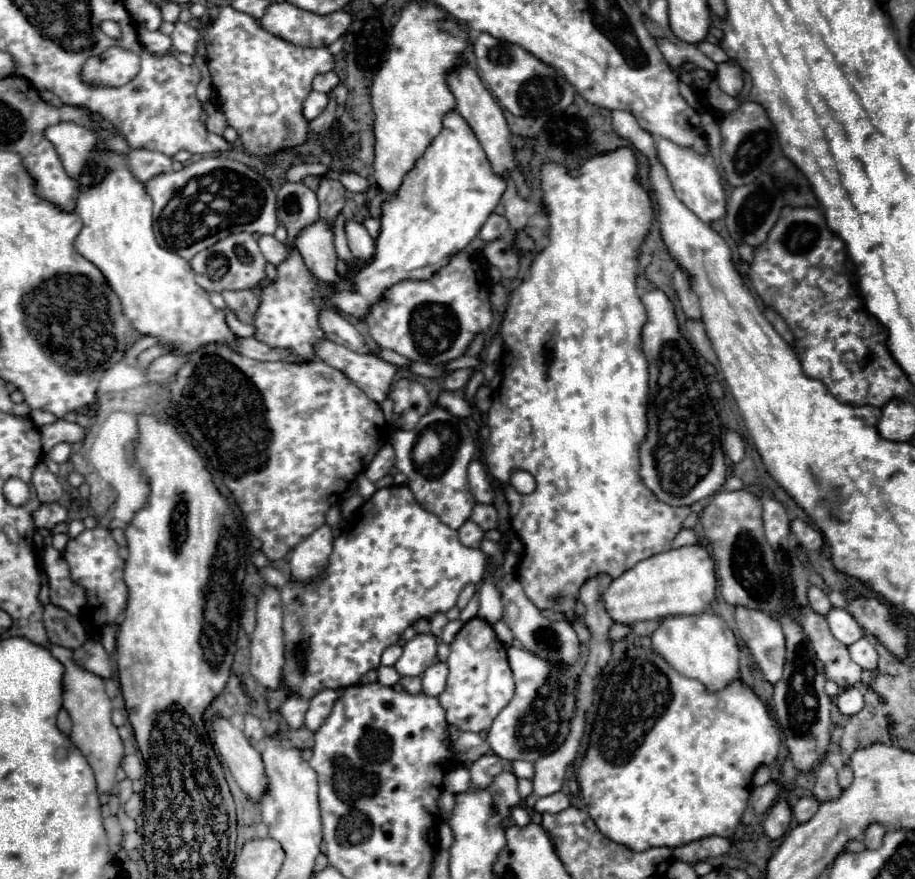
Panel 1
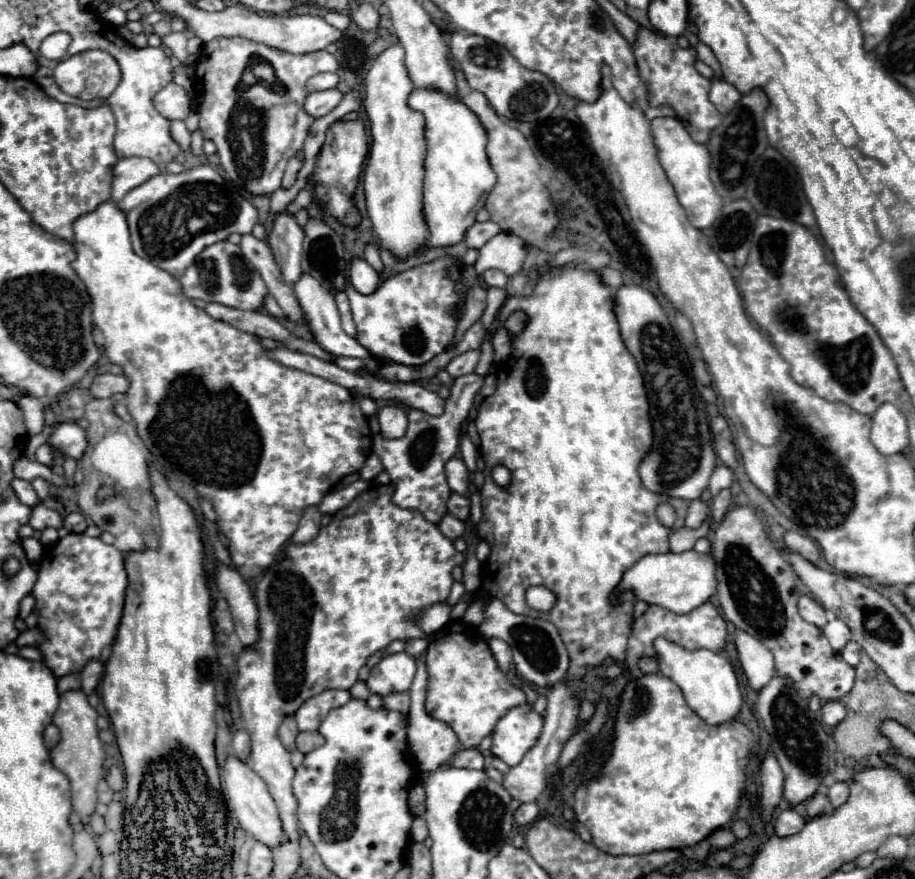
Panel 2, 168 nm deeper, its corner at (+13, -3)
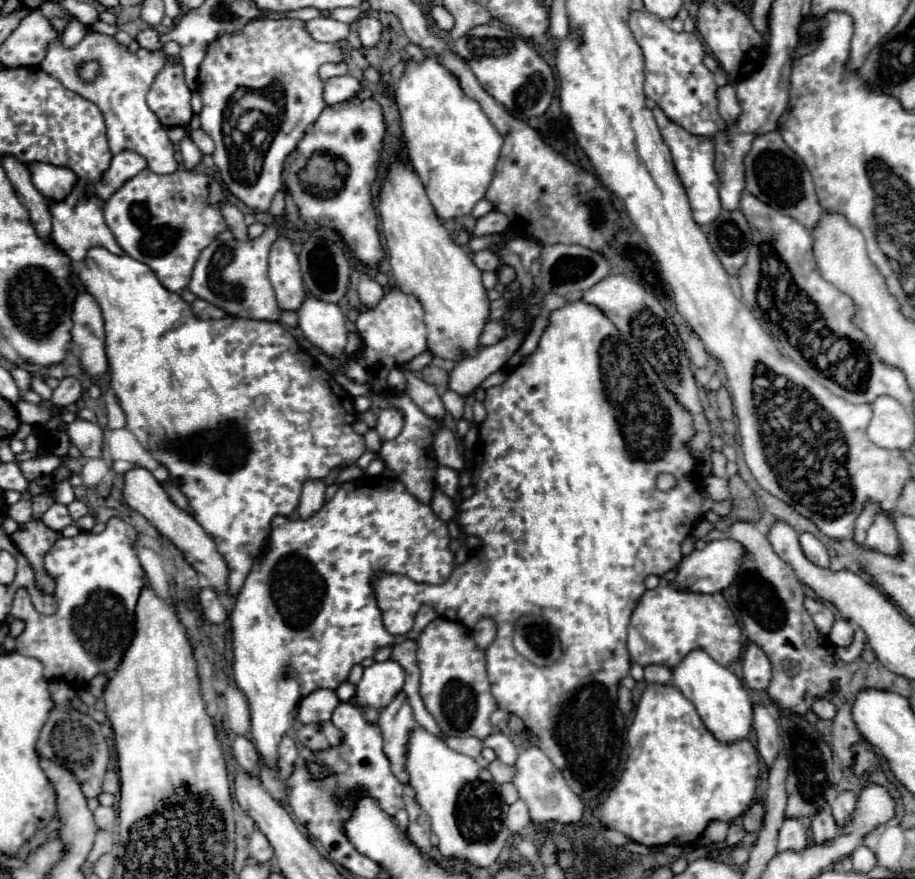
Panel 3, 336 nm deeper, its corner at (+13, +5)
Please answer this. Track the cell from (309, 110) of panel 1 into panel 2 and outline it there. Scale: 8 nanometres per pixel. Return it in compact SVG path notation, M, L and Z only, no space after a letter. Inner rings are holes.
M332 88L332 90L322 90L322 92L312 92L308 94L306 98L306 112L312 114L314 118L320 118L320 116L326 116L328 112L332 112L340 100L342 100L342 92L338 88Z

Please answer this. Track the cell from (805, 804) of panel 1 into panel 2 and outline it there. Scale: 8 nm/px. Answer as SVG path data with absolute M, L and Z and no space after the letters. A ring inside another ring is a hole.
M788 808L788 810L782 810L782 814L778 816L774 826L776 826L776 834L780 838L786 838L790 834L798 834L798 830L802 830L804 824L806 824L806 820L794 808Z

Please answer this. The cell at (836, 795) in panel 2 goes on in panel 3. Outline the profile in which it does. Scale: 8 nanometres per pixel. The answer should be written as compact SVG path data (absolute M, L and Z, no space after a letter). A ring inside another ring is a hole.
M852 790L838 792L838 796L832 802L832 814L838 826L842 826L842 822L846 822L846 818L850 816L850 810L854 810L854 802L856 802L856 794Z

